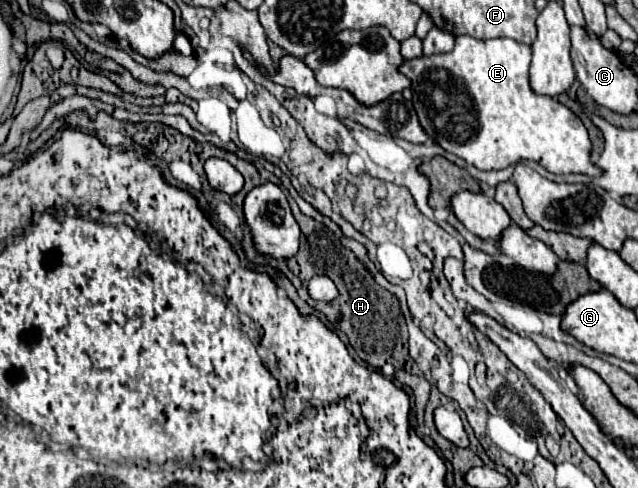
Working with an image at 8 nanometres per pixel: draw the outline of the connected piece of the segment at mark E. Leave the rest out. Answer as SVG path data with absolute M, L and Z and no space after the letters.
M457 36L451 52L405 60L401 72L411 80L413 104L423 130L447 152L457 154L467 164L479 170L503 170L519 160L533 160L553 174L579 172L601 176L603 170L591 162L591 140L579 116L575 116L557 98L541 96L531 90L529 60L531 48L511 38L477 40L471 36Z

